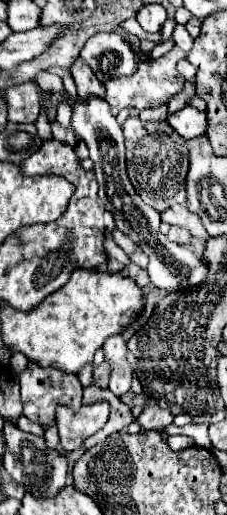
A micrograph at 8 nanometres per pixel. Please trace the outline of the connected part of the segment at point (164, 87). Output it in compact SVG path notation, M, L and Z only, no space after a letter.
M175 45L169 53L165 53L163 57L151 61L151 63L141 63L139 61L139 69L137 73L129 75L129 77L119 77L115 81L107 81L105 83L105 101L111 107L111 113L117 115L123 107L135 107L135 109L147 109L147 107L157 107L161 103L167 103L169 97L173 97L175 93L179 93L183 89L183 75L179 75L177 71L177 61L183 59L185 53Z

